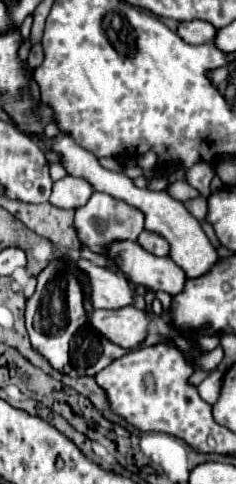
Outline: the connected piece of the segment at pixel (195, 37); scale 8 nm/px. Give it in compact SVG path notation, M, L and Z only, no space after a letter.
M182 21L178 27L178 35L192 45L202 45L202 43L210 43L214 41L218 29L214 25L210 25L208 21Z

